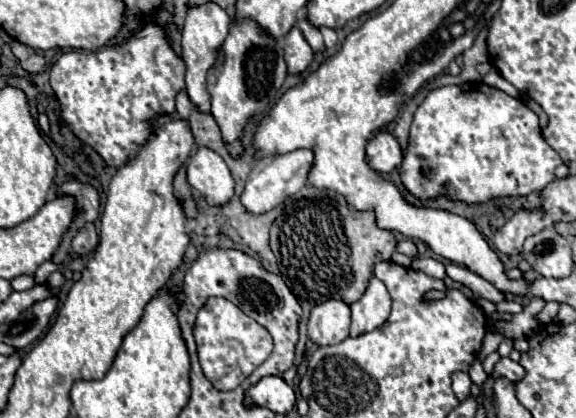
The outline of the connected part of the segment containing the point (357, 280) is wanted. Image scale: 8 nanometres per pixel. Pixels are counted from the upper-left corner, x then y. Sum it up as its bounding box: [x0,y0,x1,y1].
[271,196,397,342]

